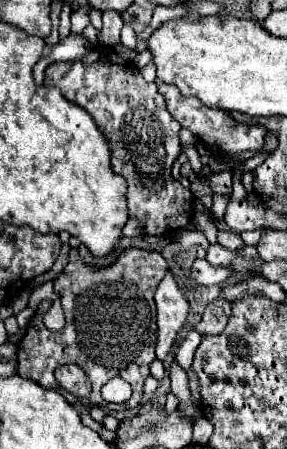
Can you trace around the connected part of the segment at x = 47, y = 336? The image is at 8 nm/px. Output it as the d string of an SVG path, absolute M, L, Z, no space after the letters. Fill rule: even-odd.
M129 247L119 253L119 257L107 267L87 265L77 249L71 249L69 263L63 273L53 281L55 293L61 295L61 305L65 313L65 327L61 333L53 333L45 327L43 315L49 311L51 301L43 301L27 325L27 333L19 347L19 367L21 377L37 381L45 389L61 391L55 383L53 371L57 365L75 363L83 367L91 379L93 393L83 399L75 399L65 389L61 391L71 405L81 407L101 407L105 411L133 409L141 403L143 383L151 375L149 365L155 359L157 345L157 313L155 313L155 289L167 271L167 261L159 251ZM123 377L131 383L133 395L123 405L111 405L101 397L101 387L113 379Z

